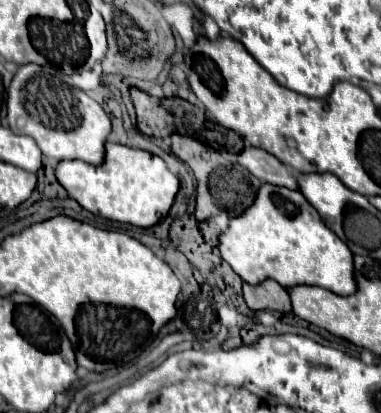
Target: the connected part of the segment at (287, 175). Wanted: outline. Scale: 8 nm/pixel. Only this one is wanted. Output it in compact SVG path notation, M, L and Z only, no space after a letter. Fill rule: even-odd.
M246 147L238 155L238 163L242 167L246 167L252 175L260 177L260 181L264 181L264 183L282 185L288 189L298 189L298 181L294 179L292 171L282 161L278 161L272 153L264 151L264 149Z

